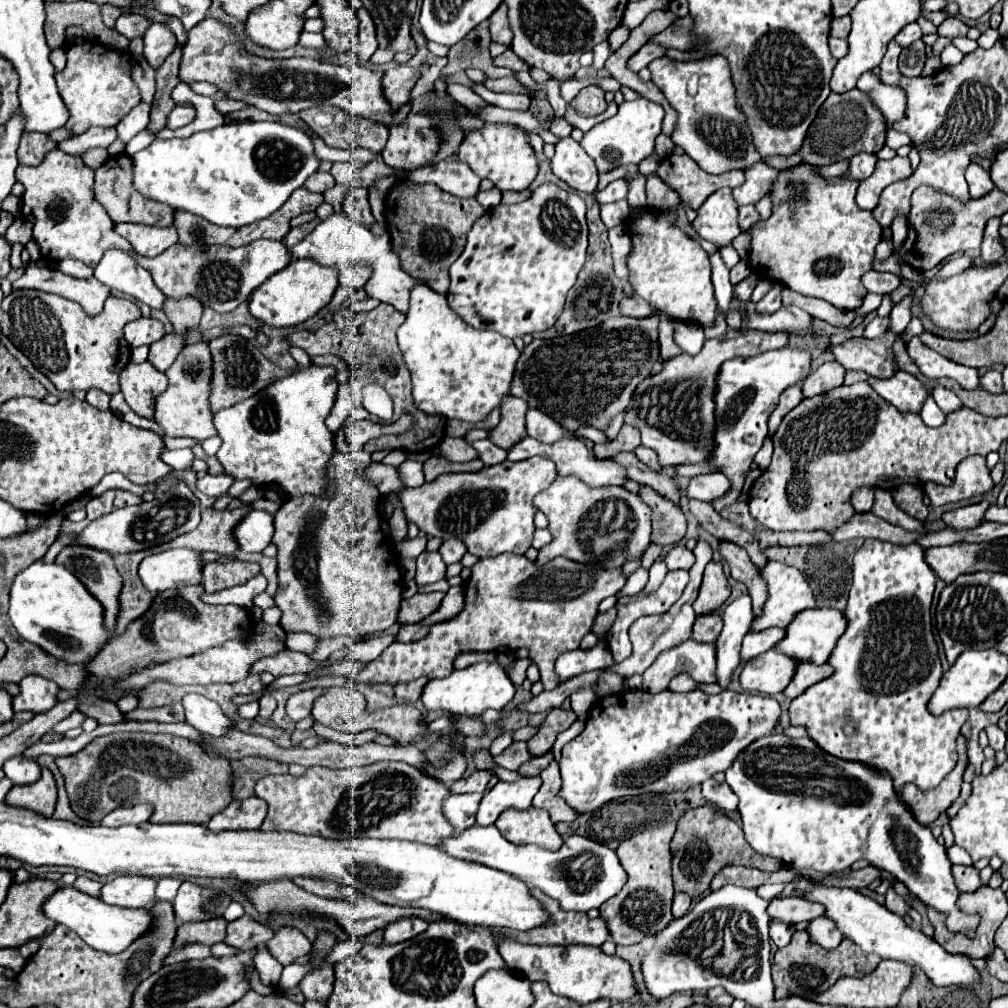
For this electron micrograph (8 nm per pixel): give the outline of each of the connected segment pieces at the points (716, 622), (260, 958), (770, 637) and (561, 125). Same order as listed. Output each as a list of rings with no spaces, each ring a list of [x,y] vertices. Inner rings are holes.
[[[710,612],[696,618],[692,638],[698,642],[716,642],[720,632],[722,632],[722,618],[718,612]]]
[[[258,948],[256,956],[254,956],[254,966],[260,972],[260,978],[264,984],[268,986],[278,986],[280,980],[280,972],[282,972],[282,964],[266,950],[266,948]]]
[[[770,628],[770,630],[762,630],[762,632],[748,632],[742,644],[742,652],[740,658],[742,662],[756,658],[758,654],[770,650],[780,638],[784,636],[782,628]]]
[[[554,118],[552,126],[550,126],[550,132],[552,132],[554,136],[558,136],[558,138],[564,138],[564,136],[570,136],[572,126],[570,126],[564,118]]]

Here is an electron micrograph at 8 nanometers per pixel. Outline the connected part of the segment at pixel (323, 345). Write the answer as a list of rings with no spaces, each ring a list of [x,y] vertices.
[[[380,304],[378,308],[370,310],[370,312],[354,312],[350,308],[338,310],[334,314],[334,320],[324,324],[322,328],[318,328],[316,332],[294,332],[288,340],[306,350],[310,356],[318,356],[318,354],[336,354],[340,358],[344,358],[352,370],[352,380],[350,380],[350,390],[354,396],[354,412],[352,416],[346,420],[344,428],[336,434],[336,450],[344,450],[346,444],[346,426],[356,422],[356,420],[368,420],[372,418],[370,412],[366,412],[366,408],[360,404],[360,388],[368,386],[368,384],[378,384],[382,388],[386,388],[386,392],[392,396],[394,400],[394,420],[400,418],[400,414],[404,410],[410,410],[410,406],[414,404],[412,400],[412,382],[410,382],[410,372],[402,360],[402,352],[398,350],[396,344],[396,330],[398,326],[404,322],[404,314],[394,310],[394,306],[386,306]]]

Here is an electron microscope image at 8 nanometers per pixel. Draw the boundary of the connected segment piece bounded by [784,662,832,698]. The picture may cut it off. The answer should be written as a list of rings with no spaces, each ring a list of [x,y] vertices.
[[[800,662],[798,670],[794,672],[794,678],[790,680],[790,684],[784,690],[784,696],[788,698],[796,698],[800,696],[808,686],[828,678],[832,674],[832,668],[828,664],[812,664],[812,662]]]

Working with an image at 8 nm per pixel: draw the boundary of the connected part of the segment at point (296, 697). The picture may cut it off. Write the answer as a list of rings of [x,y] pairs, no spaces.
[[[314,688],[314,690],[302,690],[302,692],[296,692],[288,698],[286,702],[286,714],[298,722],[306,716],[310,716],[310,710],[312,710],[312,702],[320,696],[320,690]]]

